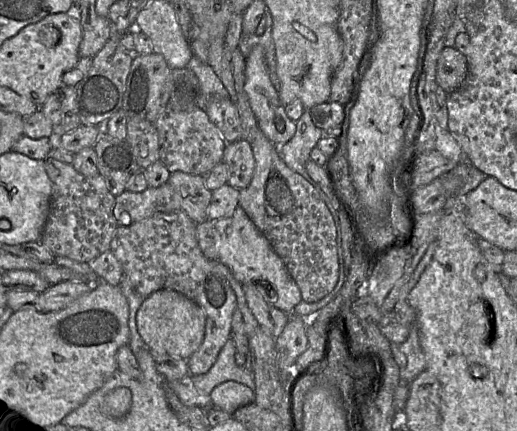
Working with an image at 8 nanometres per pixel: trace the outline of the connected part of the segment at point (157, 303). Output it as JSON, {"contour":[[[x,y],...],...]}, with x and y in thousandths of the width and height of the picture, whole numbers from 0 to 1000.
{"contour":[[[329,671],[296,677],[263,726],[265,768],[290,817],[364,833],[389,800],[397,773],[395,719],[350,680]]]}

